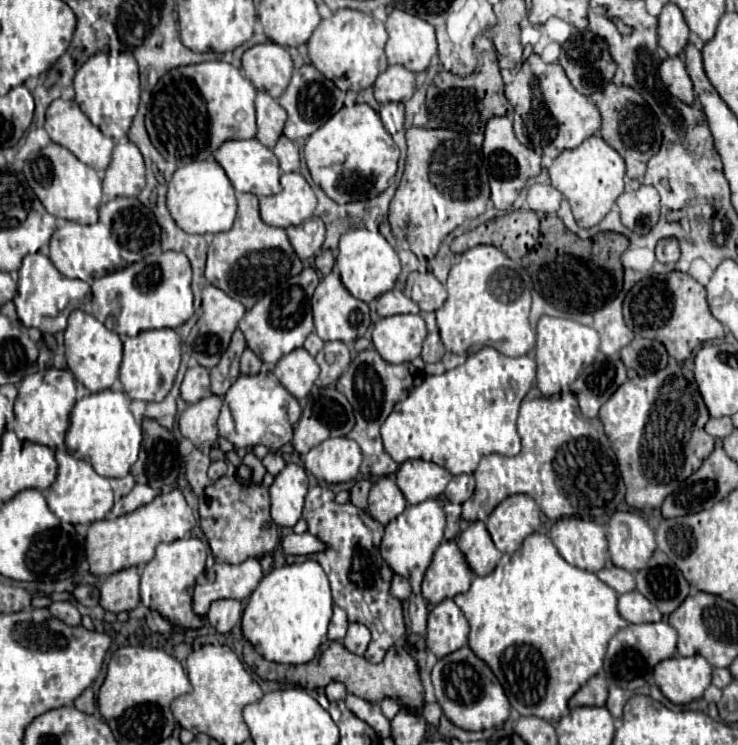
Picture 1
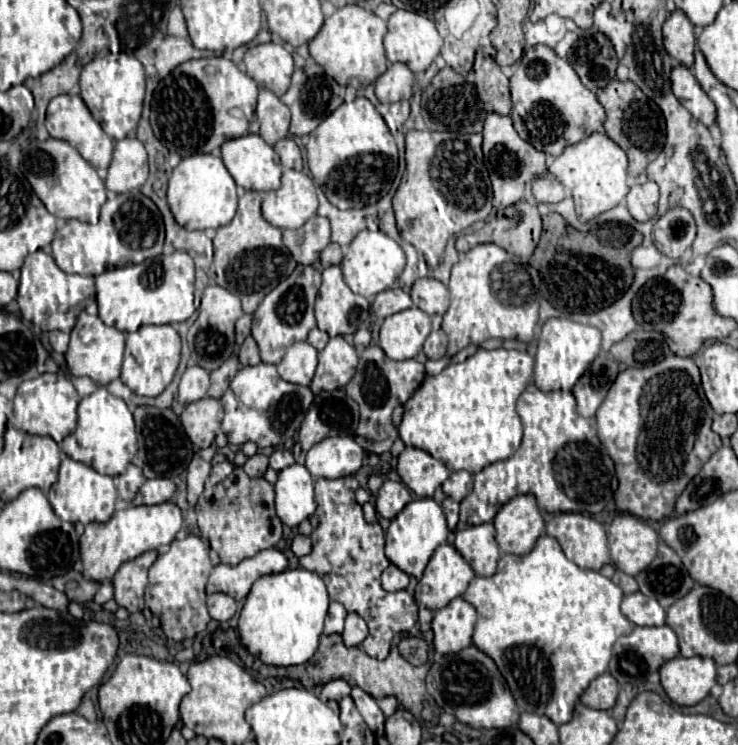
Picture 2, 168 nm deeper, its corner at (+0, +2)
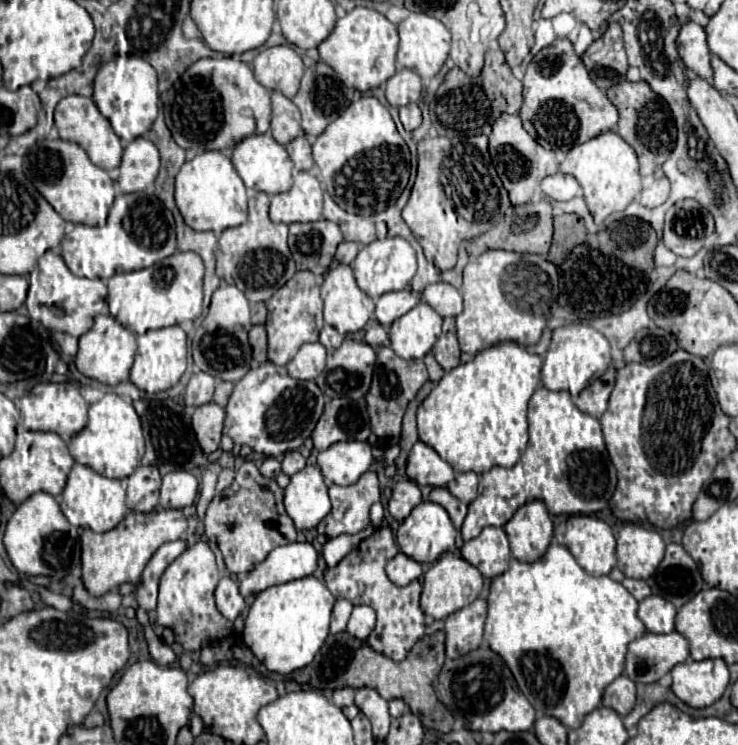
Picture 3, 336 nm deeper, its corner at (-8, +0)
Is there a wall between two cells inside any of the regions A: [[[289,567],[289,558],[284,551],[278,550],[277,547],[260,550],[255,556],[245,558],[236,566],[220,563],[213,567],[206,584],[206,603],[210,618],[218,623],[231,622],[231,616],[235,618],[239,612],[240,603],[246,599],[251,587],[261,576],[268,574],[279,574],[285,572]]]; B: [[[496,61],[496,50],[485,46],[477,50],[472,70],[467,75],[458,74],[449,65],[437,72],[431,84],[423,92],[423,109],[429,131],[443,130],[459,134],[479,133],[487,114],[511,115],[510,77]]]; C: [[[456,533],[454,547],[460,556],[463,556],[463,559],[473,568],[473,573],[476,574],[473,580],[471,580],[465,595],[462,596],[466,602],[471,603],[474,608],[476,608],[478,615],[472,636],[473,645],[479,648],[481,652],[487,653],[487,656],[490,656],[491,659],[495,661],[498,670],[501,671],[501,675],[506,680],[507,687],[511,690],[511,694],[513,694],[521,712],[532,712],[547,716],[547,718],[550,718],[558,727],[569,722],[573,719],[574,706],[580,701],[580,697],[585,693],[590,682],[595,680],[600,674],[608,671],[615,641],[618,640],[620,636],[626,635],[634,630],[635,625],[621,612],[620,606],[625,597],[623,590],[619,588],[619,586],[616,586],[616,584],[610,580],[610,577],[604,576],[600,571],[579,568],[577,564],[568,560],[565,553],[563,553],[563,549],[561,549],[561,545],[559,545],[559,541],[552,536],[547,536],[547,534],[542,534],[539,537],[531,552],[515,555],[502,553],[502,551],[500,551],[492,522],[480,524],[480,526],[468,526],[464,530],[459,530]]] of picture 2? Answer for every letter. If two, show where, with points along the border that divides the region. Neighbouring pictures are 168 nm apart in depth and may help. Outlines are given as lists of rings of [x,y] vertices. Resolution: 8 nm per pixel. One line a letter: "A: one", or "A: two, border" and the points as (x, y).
A: two, border (206, 595), (214, 591), (222, 591), (232, 596), (239, 603)
B: one
C: two, border (502, 553), (497, 567), (491, 575), (476, 575)

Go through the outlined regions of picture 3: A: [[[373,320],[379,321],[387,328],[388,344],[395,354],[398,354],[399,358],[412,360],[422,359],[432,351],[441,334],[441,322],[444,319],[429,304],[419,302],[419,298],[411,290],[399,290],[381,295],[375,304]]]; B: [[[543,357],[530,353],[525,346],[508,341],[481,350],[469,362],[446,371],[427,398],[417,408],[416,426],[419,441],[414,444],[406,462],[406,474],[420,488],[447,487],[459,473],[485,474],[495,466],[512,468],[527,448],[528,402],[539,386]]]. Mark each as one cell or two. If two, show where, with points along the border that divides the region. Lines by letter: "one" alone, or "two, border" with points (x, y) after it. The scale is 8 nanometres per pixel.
A: two, border (419, 303), (403, 313), (387, 328)
B: two, border (419, 441), (426, 443), (452, 468), (455, 474)

